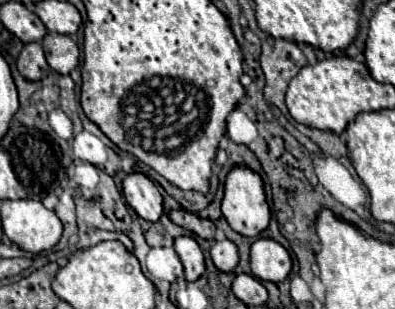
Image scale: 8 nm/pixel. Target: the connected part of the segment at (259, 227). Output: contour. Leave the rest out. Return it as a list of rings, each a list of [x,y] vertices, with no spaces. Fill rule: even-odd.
[[[235,167],[225,181],[221,211],[233,231],[245,237],[257,237],[267,229],[271,211],[265,199],[263,181],[245,167]]]

